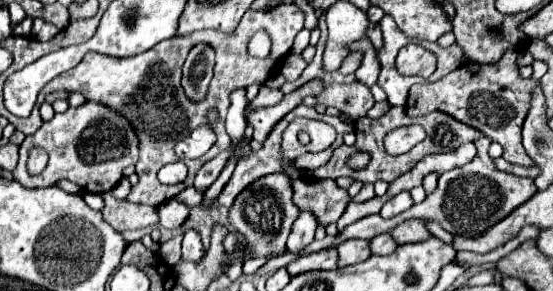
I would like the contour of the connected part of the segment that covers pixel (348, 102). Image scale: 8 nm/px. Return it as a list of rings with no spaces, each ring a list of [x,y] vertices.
[[[358,81],[350,83],[350,85],[332,83],[316,99],[322,105],[332,105],[338,111],[344,111],[354,121],[360,119],[360,117],[364,117],[366,111],[372,109],[372,105],[374,105],[374,97],[372,97],[370,89],[366,85],[362,85],[362,83],[358,83]]]

